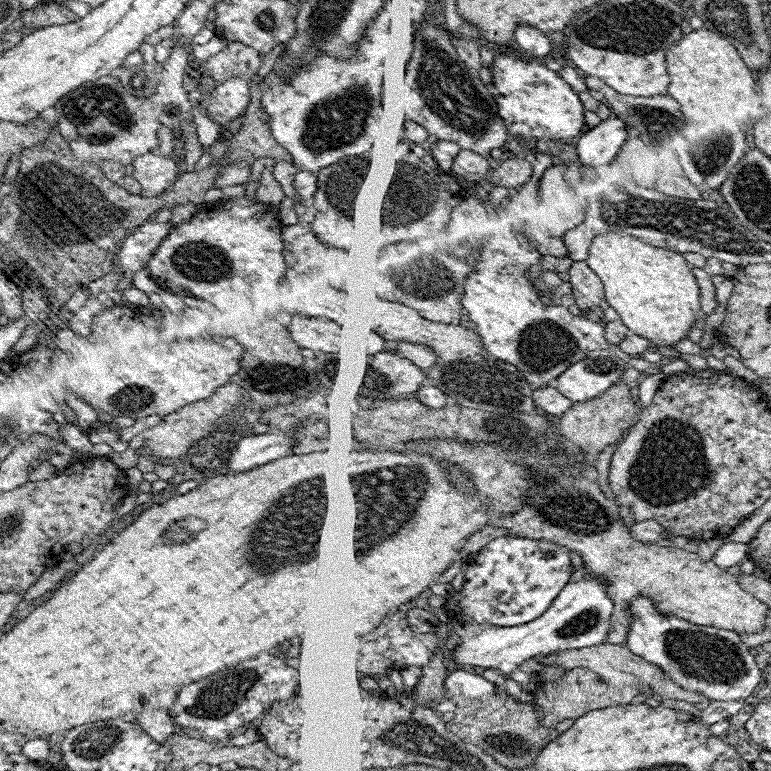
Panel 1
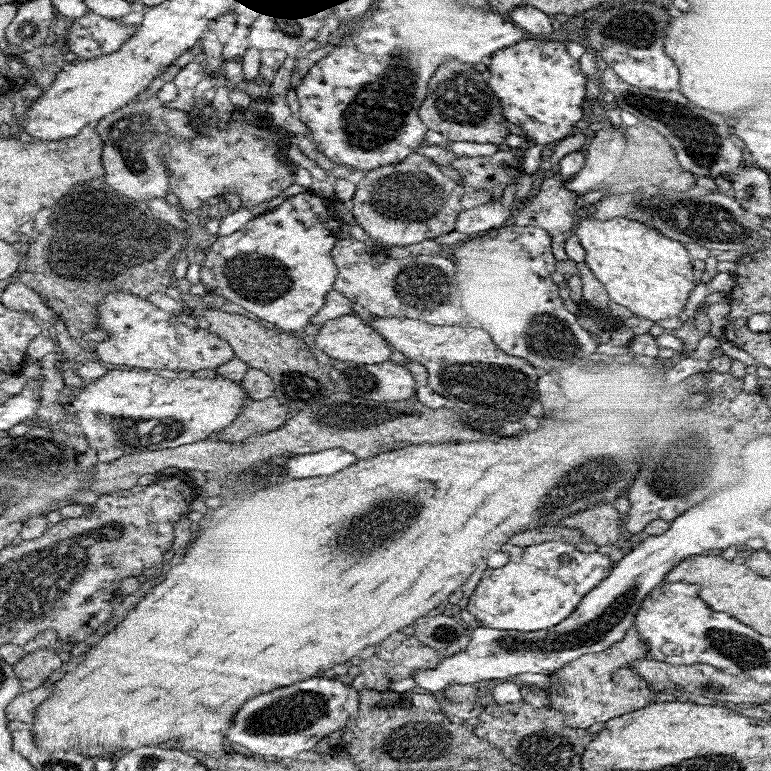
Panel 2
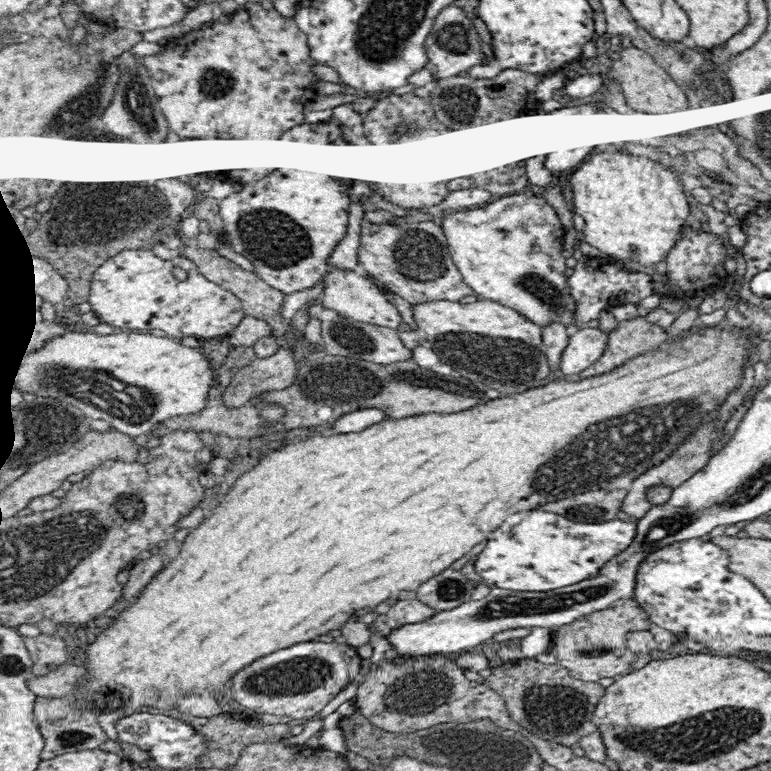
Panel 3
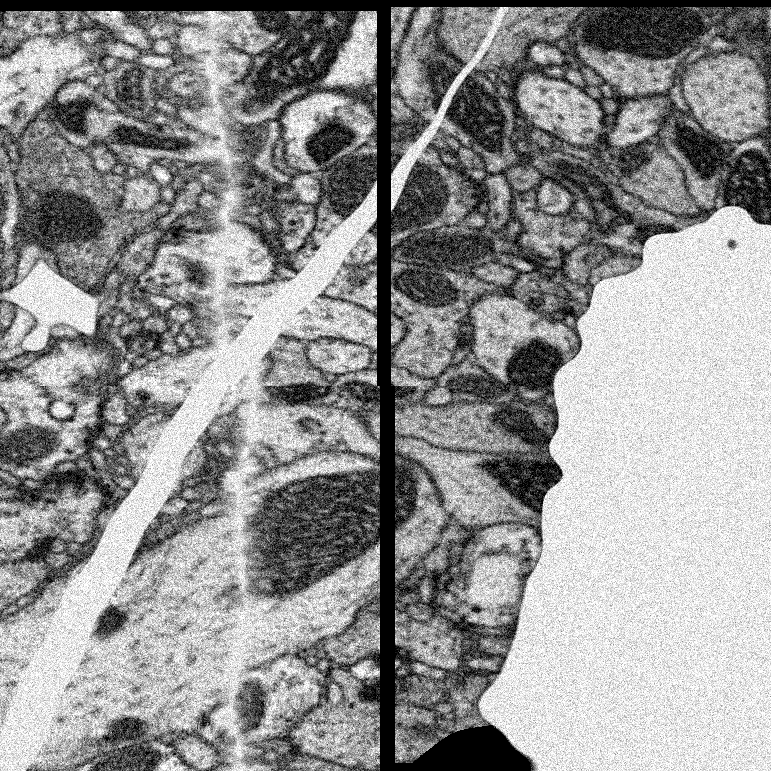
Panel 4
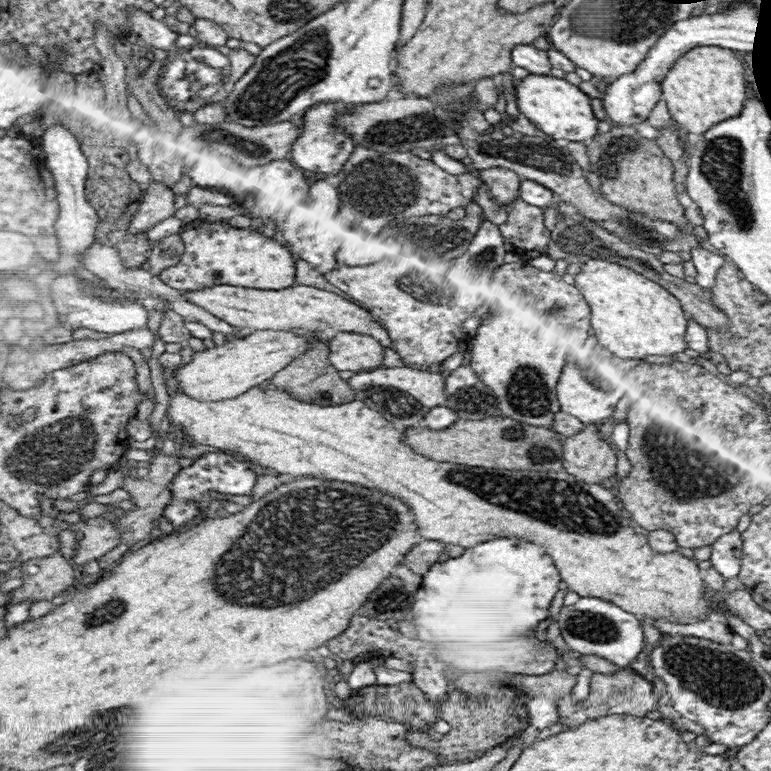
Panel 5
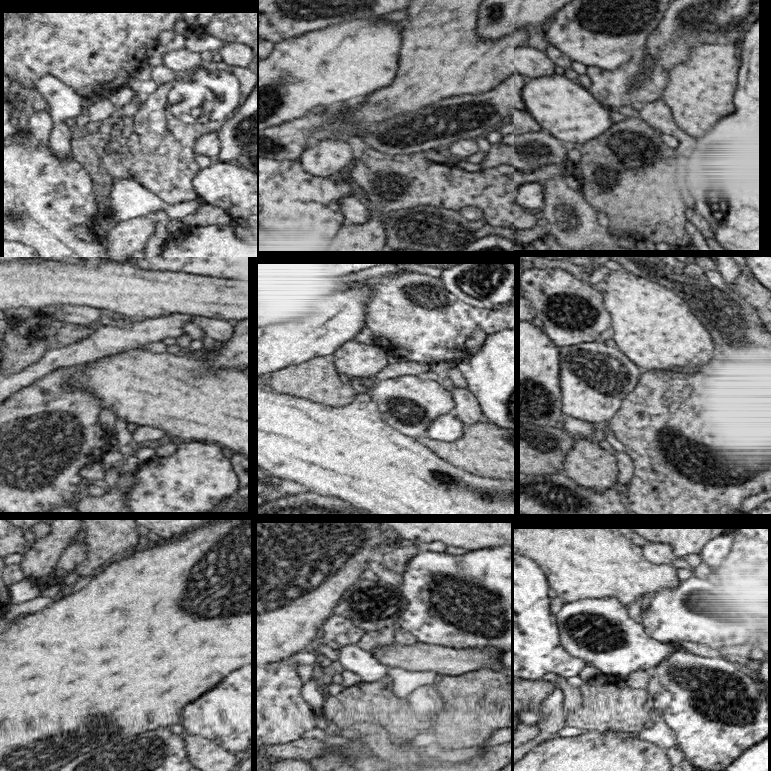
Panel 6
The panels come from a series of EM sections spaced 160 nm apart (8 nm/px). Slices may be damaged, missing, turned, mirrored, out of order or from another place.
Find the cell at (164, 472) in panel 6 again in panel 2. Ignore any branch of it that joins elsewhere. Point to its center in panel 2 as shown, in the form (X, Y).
(328, 462)

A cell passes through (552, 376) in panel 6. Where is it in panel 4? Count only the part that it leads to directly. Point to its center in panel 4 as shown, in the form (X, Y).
(527, 351)

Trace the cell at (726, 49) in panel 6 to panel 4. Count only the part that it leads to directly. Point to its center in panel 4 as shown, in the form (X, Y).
(727, 94)

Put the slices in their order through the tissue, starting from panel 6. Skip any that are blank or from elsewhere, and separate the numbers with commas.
6, 5, 4, 1, 2, 3

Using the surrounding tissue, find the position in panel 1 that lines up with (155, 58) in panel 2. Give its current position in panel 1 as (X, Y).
(122, 37)

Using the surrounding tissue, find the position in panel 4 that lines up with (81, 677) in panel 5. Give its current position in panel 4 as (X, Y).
(84, 690)

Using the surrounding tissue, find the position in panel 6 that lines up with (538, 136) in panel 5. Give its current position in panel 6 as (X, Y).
(533, 133)

